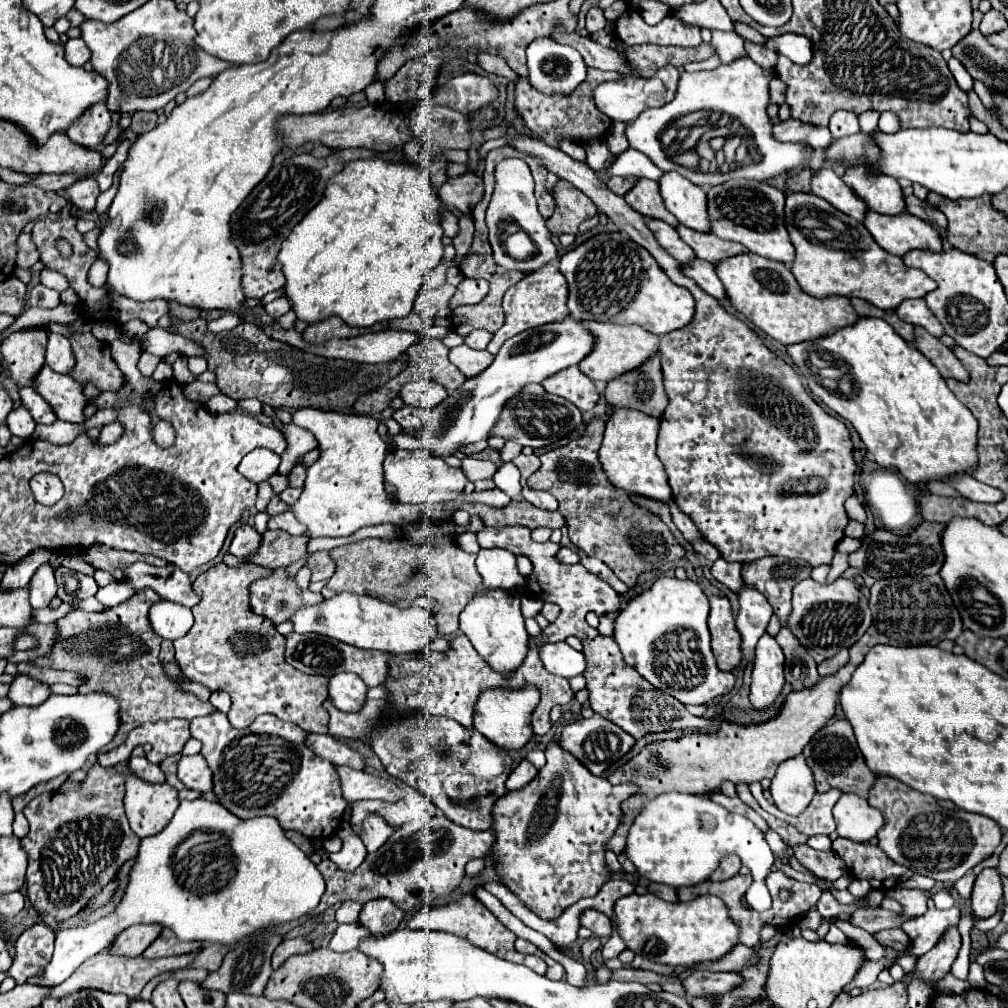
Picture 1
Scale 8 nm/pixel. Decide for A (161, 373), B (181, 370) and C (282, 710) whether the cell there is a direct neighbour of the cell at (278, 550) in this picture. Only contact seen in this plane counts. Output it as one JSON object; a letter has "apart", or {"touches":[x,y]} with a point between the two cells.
{"A":"apart","B":"apart","C":{"touches":[257,565]}}

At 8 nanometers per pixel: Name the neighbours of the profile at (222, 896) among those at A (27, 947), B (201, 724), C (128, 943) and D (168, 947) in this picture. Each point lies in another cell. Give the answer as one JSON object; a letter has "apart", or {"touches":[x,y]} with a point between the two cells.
{"A":{"touches":[50,958]},"B":{"touches":[251,818]},"C":{"touches":[136,924]},"D":{"touches":[180,938]}}

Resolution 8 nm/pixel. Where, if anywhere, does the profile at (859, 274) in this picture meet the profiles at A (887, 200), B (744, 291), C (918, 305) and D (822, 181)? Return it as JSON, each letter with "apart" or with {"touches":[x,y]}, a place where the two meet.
{"A":"apart","B":{"touches":[811,295]},"C":{"touches":[907,299]},"D":{"touches":[835,207]}}

